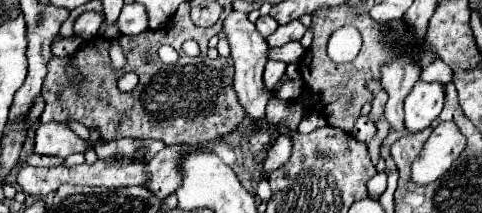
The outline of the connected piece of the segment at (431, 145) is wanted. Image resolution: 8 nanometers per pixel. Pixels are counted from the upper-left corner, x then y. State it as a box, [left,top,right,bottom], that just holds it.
[412,122,466,183]

